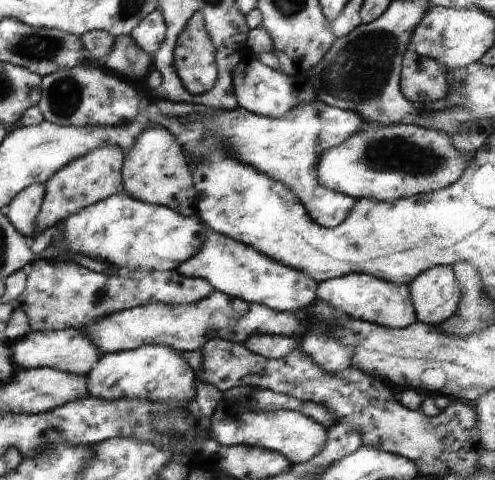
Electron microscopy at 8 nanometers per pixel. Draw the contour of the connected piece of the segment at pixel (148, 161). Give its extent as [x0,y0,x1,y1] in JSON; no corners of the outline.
[124,126,197,217]

